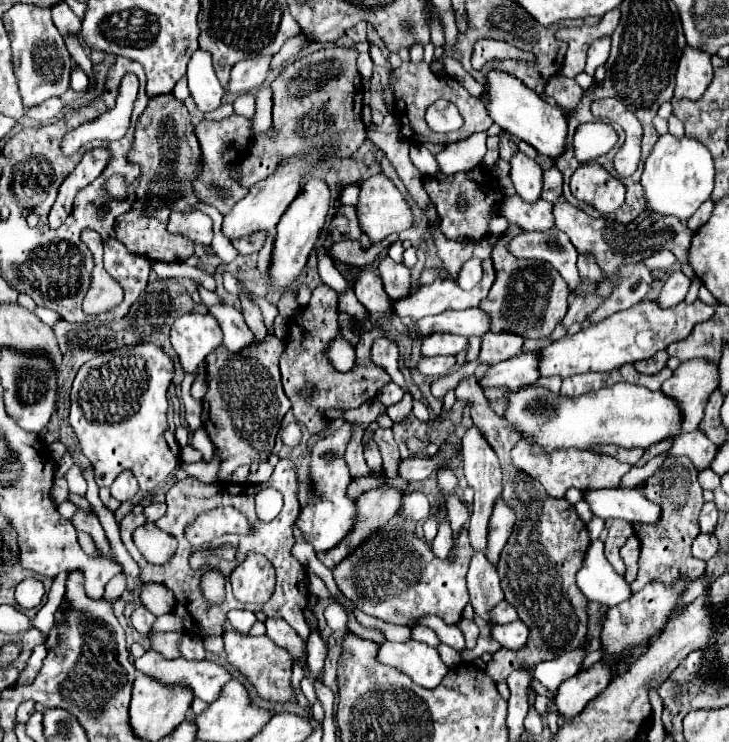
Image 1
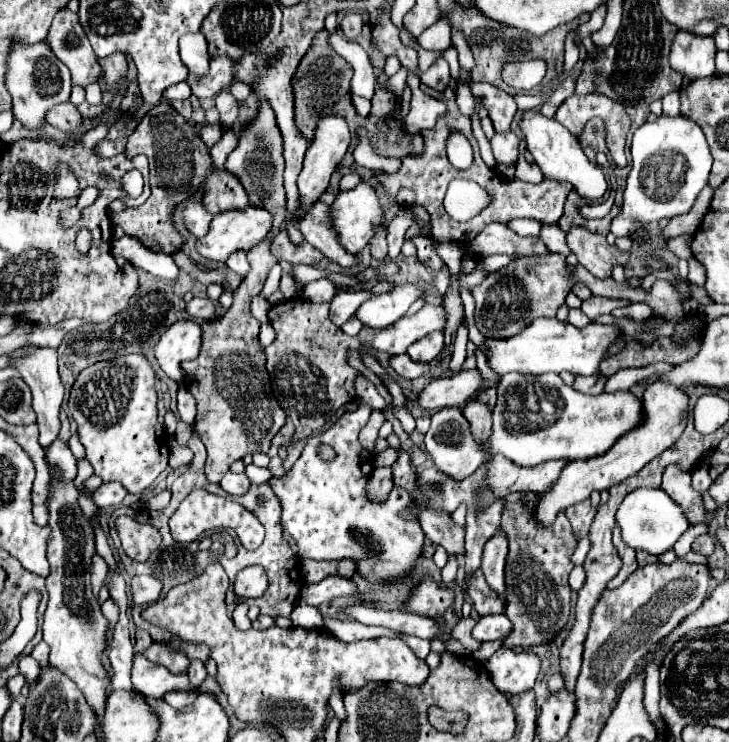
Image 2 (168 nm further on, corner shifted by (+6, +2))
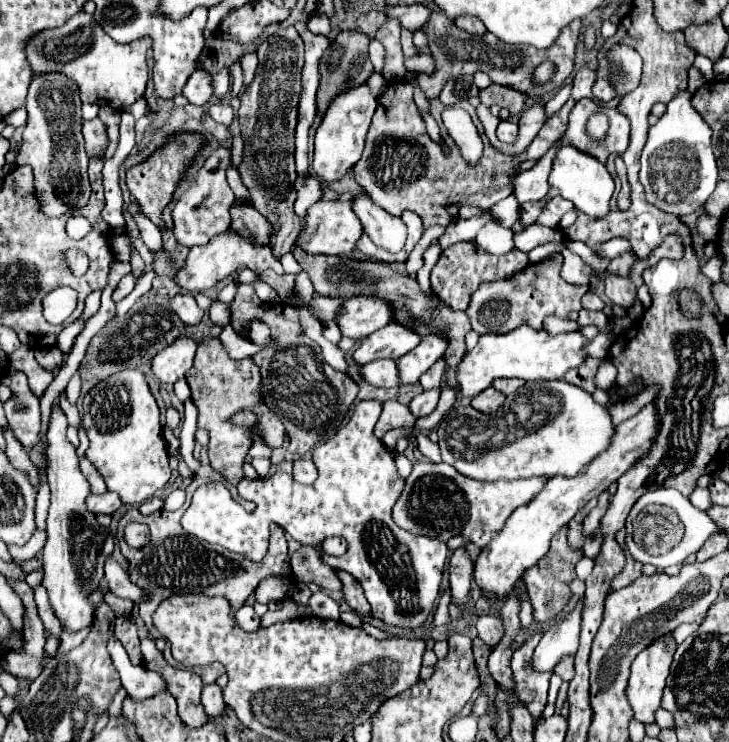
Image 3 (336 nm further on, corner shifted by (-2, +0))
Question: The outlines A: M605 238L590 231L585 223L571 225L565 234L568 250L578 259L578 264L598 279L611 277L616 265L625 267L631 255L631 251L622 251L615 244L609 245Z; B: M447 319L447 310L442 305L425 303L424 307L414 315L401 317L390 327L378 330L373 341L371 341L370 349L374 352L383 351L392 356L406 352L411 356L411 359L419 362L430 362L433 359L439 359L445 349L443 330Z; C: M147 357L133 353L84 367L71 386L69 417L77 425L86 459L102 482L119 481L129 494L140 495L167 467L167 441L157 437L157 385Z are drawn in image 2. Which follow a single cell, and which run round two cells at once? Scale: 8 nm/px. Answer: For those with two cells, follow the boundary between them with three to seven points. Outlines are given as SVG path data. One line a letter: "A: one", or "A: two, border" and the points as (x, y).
A: one
B: two, border (442, 332), (440, 330), (433, 330), (415, 341), (406, 351)
C: one

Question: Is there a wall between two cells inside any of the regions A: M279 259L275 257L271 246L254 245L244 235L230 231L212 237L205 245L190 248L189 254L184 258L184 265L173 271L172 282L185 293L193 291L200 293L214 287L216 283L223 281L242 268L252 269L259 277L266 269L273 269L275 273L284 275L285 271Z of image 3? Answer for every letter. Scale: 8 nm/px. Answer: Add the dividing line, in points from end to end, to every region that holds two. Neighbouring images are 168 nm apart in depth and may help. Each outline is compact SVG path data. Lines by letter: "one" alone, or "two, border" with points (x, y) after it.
A: one

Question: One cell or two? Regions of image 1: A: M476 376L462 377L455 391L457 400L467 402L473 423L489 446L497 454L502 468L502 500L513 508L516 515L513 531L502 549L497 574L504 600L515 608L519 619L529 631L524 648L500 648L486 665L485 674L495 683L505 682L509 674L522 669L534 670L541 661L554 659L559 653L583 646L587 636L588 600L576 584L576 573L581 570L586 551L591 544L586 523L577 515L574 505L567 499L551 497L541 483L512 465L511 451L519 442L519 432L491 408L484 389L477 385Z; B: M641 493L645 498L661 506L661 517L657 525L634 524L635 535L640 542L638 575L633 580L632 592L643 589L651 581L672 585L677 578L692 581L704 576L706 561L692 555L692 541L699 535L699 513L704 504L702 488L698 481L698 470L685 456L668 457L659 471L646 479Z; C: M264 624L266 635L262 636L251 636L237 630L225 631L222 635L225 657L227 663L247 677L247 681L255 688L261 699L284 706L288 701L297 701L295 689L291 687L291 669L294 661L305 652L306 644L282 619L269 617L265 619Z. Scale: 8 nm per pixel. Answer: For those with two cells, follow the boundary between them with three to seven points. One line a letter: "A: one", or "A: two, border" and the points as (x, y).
A: one
B: one
C: two, border (266, 633), (281, 646), (295, 660)

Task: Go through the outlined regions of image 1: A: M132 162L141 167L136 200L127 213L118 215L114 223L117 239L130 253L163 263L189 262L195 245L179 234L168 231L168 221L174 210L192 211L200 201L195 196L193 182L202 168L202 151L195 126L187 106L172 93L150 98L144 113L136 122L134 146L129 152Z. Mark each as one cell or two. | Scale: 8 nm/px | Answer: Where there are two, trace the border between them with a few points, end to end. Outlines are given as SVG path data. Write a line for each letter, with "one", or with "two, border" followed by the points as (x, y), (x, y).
A: one

